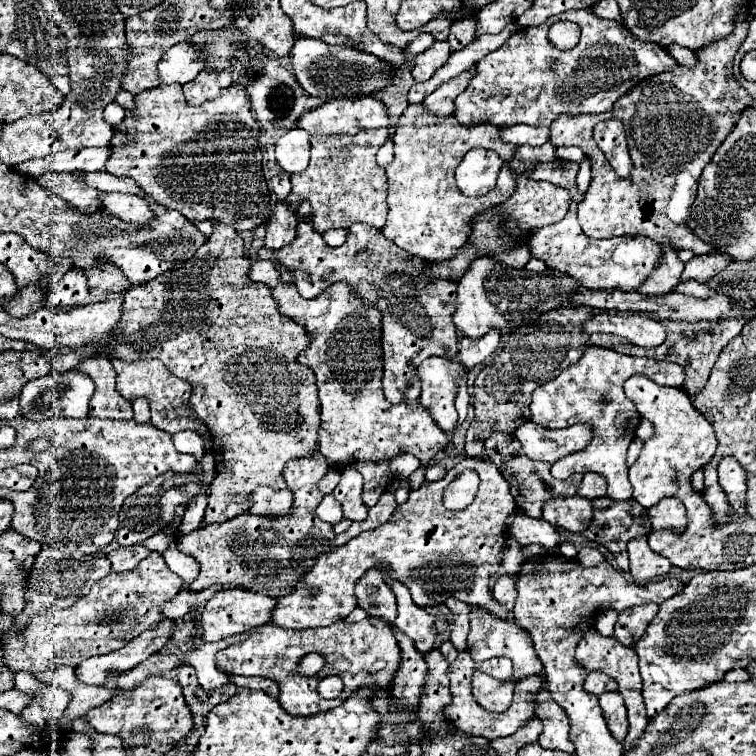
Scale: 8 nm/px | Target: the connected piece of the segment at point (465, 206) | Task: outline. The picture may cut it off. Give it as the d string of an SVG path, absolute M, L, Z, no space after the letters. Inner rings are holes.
M409 105L393 135L393 143L393 161L387 165L389 215L381 231L397 247L421 259L453 259L457 251L469 241L475 213L499 209L517 189L517 175L507 165L513 159L517 147L503 143L499 127L491 123L483 121L479 125L465 127L455 117L435 117L421 105ZM477 147L493 149L505 165L501 167L497 187L491 193L483 197L465 197L455 183L455 169L463 155Z

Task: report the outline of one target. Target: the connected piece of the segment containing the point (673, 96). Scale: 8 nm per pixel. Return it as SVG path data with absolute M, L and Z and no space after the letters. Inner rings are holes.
M739 11L733 21L735 21L733 33L727 39L719 39L719 41L705 45L701 49L701 63L697 63L695 67L677 65L671 71L663 71L663 73L657 73L657 75L641 81L627 95L617 99L613 111L609 111L605 115L577 115L577 117L563 115L561 119L557 119L557 123L553 123L551 143L555 143L555 147L559 147L559 145L581 147L581 151L585 151L589 155L591 165L593 165L593 181L589 185L589 191L587 191L583 203L579 203L579 225L585 235L595 237L595 239L645 235L645 237L651 237L659 245L669 241L675 247L695 251L695 255L707 255L707 253L715 251L709 243L701 241L697 235L691 233L687 221L691 215L691 205L693 205L693 199L697 193L697 181L699 181L701 171L711 161L717 147L725 141L725 135L729 135L733 131L741 113L747 107L751 107L751 95L733 77L733 57L749 33L751 15ZM609 117L623 121L627 143L629 143L629 153L633 157L633 171L629 173L629 177L619 177L613 171L613 167L609 165L609 161L605 159L605 155L601 155L601 149L593 141L593 127L599 121L609 119Z

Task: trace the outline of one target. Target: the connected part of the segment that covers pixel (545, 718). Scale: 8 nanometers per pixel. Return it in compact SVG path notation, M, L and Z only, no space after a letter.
M541 689L533 701L535 701L535 713L543 721L543 733L539 735L539 745L545 749L559 749L565 753L575 753L575 747L569 741L567 715L551 699L549 691Z

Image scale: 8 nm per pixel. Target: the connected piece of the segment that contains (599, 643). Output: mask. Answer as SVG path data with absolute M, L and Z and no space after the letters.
M591 627L579 641L577 651L575 651L575 663L581 665L587 671L601 671L609 677L613 677L619 683L619 693L625 699L627 711L629 711L629 733L623 741L623 749L631 749L635 739L639 739L649 723L649 717L645 713L645 703L641 697L641 675L639 675L639 667L637 667L637 653L633 647L625 647L621 643L617 643L617 639L613 637L603 637L595 627Z

